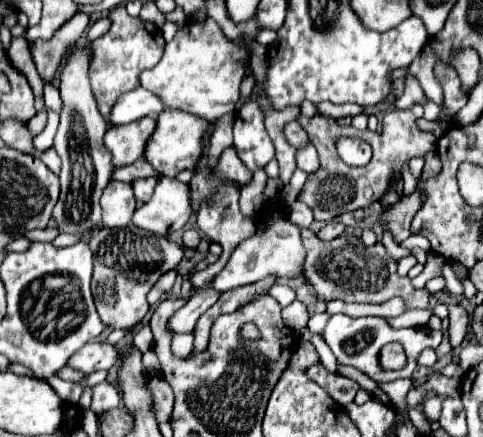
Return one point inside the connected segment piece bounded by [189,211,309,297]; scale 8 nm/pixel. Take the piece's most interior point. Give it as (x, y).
(276, 249)

